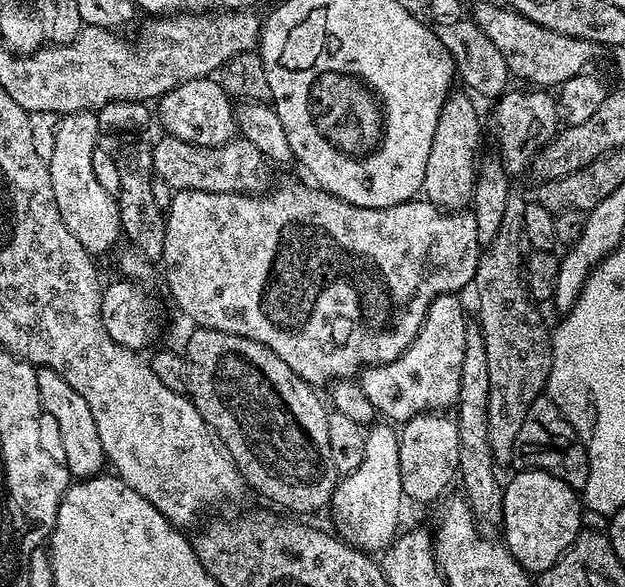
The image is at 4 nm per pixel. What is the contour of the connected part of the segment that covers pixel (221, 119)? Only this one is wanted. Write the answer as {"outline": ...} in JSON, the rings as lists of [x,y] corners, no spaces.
{"outline":[[[195,77],[159,98],[160,125],[170,137],[177,137],[186,143],[218,147],[237,136],[236,115],[233,98],[212,77]]]}

